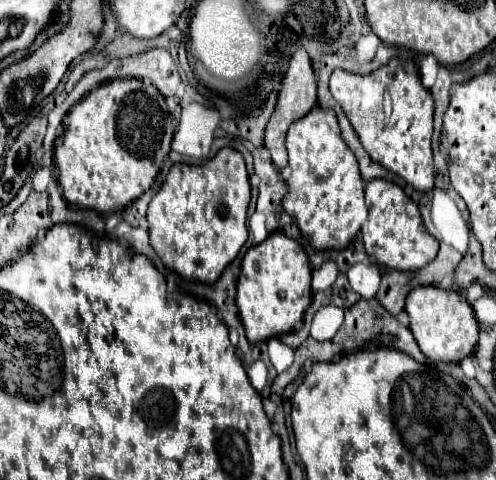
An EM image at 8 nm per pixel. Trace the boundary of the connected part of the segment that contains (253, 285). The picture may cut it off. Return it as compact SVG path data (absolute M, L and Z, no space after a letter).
M270 233L266 241L248 249L240 267L236 303L250 343L290 333L302 325L304 311L312 301L310 275L312 269L302 245L284 233Z

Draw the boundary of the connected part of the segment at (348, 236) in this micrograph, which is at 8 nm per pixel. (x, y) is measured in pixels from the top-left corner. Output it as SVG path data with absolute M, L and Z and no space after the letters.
M314 107L310 115L304 115L302 119L290 125L290 131L286 135L286 147L290 155L290 165L288 165L290 173L286 175L288 195L282 201L284 211L294 219L294 223L298 225L298 229L314 249L336 249L336 251L346 249L356 239L362 223L366 221L368 209L364 205L364 191L362 191L364 181L360 177L358 161L340 135L336 113L332 109Z

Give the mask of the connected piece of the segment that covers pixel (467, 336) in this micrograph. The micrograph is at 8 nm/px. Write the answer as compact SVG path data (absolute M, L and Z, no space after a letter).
M436 285L414 287L406 299L406 313L410 315L410 331L418 341L420 351L434 361L460 363L472 355L478 343L478 321L470 303L456 291L446 291Z

